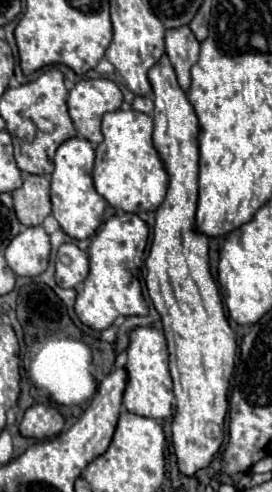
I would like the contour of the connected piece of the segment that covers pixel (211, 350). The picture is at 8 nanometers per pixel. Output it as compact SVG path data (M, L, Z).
M164 54L150 70L148 80L152 84L154 94L154 146L166 166L170 176L168 194L164 202L156 210L156 226L150 254L146 258L146 286L148 294L158 310L164 334L168 340L170 354L170 374L174 380L174 396L176 396L176 414L172 422L172 444L178 462L178 470L184 476L194 476L198 470L208 468L214 454L220 450L224 442L224 420L228 412L228 386L230 376L234 372L236 362L236 336L228 326L222 298L208 270L208 238L194 230L196 202L198 202L198 118L194 106L188 102L184 90L178 86L176 72Z

